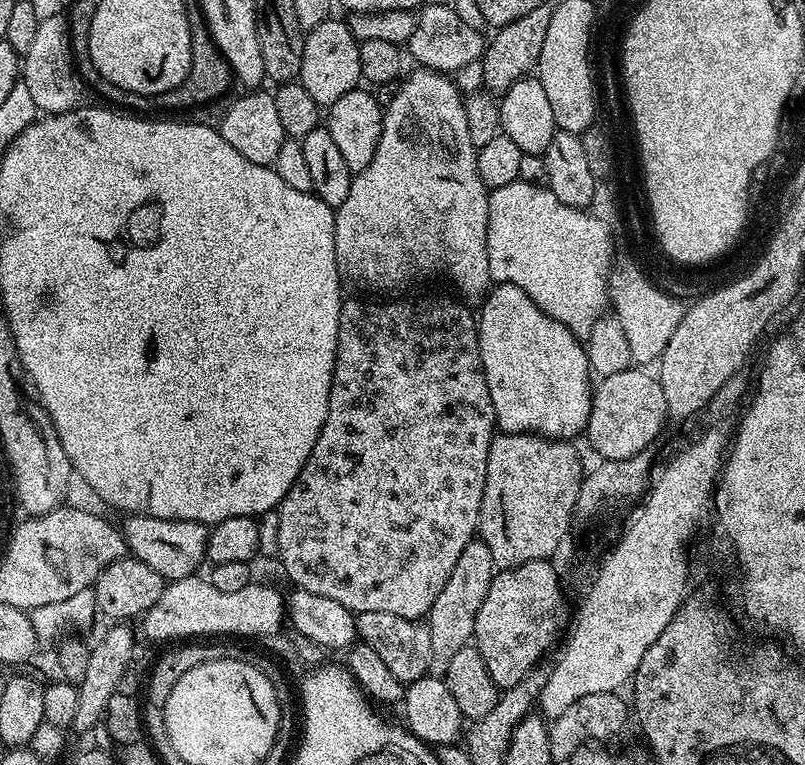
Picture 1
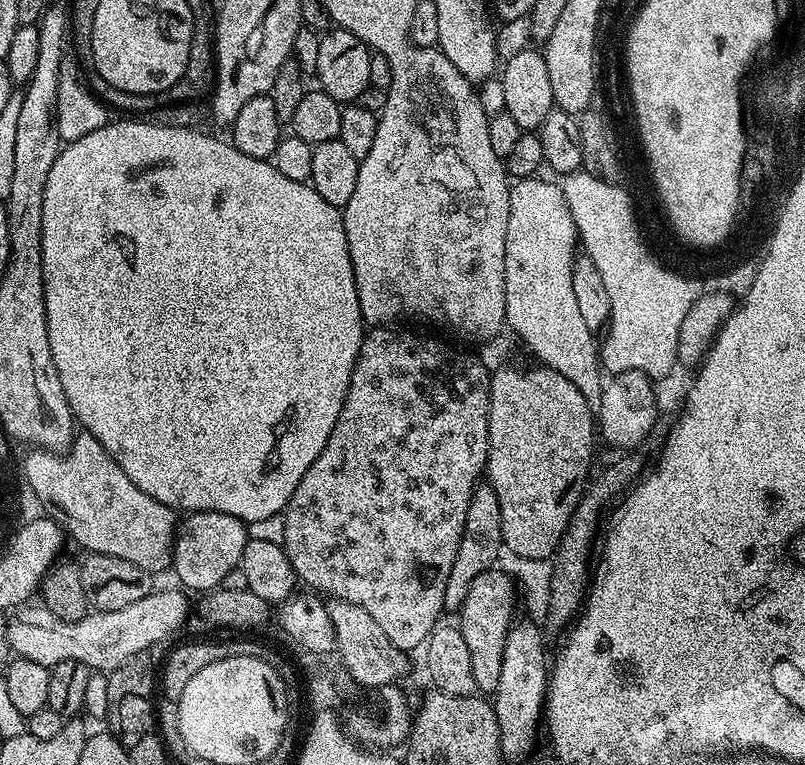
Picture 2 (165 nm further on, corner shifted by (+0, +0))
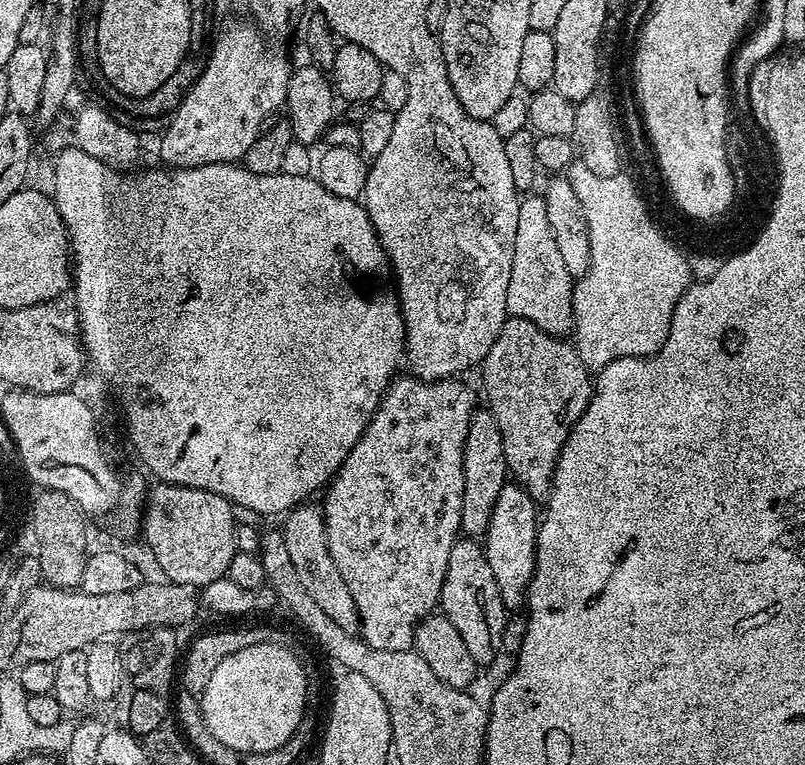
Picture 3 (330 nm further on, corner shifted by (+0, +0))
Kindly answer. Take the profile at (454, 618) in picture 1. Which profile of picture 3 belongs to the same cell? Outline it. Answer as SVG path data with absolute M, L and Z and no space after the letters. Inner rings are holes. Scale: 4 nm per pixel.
M477 410L470 418L470 430L466 434L466 446L462 454L464 489L462 490L462 518L460 530L465 537L480 538L488 528L490 514L494 514L494 502L502 494L502 486L509 479L506 450L502 450L502 430L494 422L492 413Z

